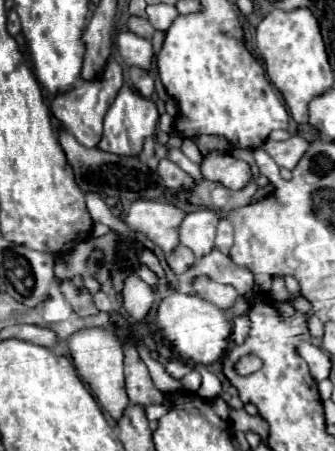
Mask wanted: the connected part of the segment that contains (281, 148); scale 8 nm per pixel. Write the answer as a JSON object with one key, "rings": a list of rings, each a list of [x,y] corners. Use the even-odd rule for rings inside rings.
{"rings":[[[291,136],[289,140],[285,142],[273,142],[273,140],[267,140],[263,146],[261,146],[267,154],[273,156],[273,160],[281,166],[281,168],[289,168],[293,170],[297,166],[297,162],[301,160],[301,156],[305,154],[305,150],[309,148],[309,142],[301,136]]]}

